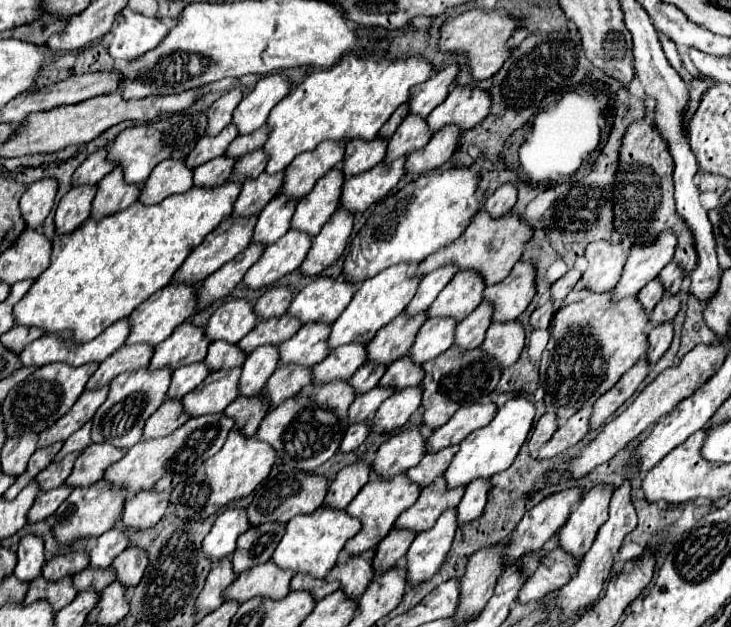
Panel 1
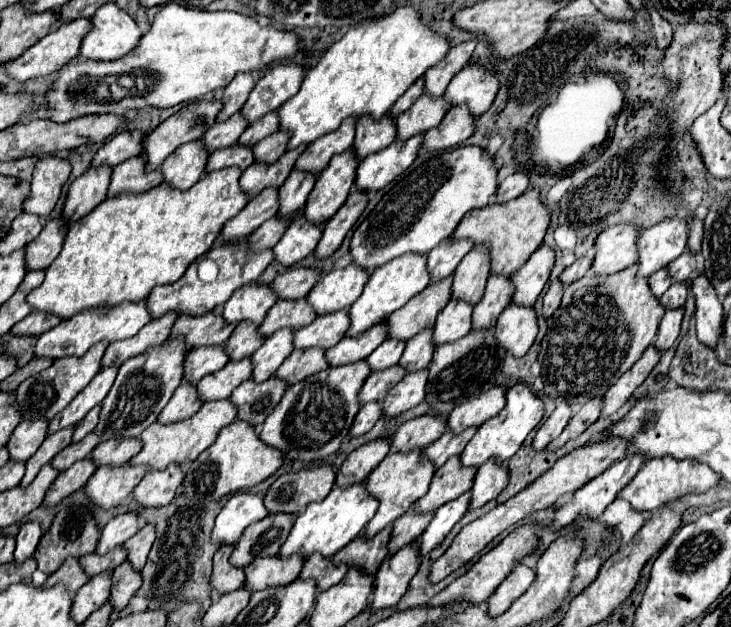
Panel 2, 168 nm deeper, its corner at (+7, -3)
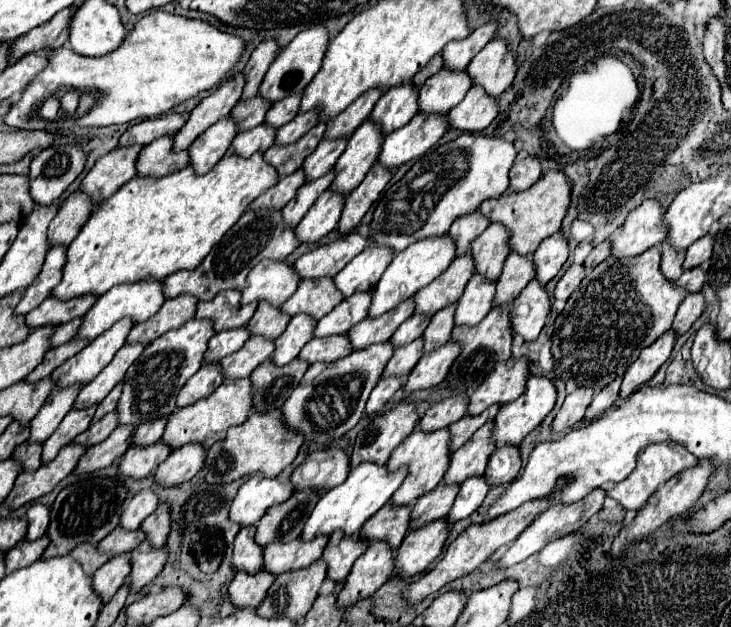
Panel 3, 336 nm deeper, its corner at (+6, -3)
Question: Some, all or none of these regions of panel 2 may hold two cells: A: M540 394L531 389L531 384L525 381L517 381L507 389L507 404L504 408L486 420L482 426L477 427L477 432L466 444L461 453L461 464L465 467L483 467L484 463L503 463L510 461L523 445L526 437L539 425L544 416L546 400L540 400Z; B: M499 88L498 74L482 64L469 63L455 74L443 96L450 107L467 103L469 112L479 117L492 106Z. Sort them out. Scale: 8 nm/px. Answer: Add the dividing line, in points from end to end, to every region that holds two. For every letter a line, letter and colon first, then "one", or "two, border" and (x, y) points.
A: one
B: one

